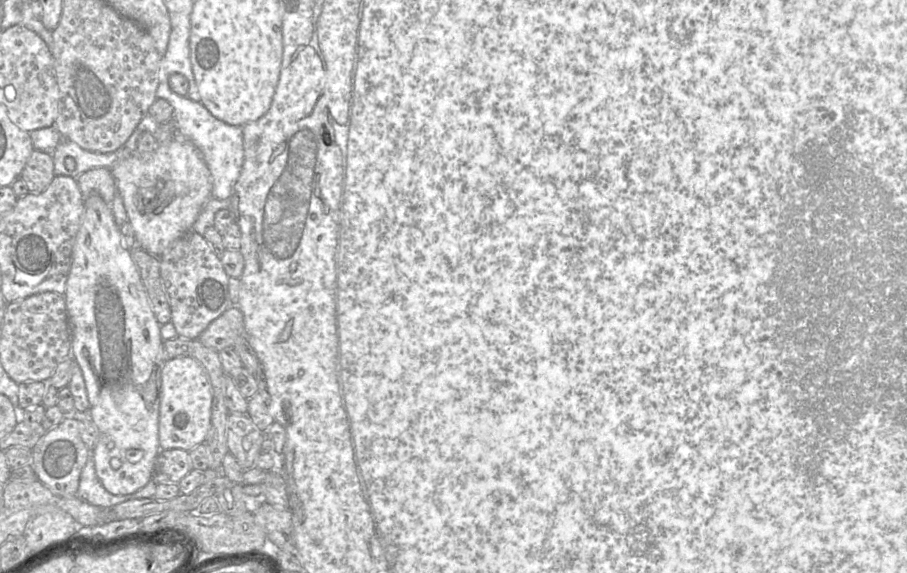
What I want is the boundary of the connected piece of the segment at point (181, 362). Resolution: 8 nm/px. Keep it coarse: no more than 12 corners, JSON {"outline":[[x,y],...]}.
{"outline":[[196,359],[163,363],[160,450],[189,452],[211,425],[212,386]]}

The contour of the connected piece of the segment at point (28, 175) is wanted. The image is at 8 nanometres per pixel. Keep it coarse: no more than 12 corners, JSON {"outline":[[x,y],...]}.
{"outline":[[34,149],[21,173],[29,192],[54,177],[52,154]]}

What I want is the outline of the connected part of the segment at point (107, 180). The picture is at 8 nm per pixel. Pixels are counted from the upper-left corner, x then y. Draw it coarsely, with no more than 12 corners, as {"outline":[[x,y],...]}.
{"outline":[[109,167],[77,178],[84,199],[98,194],[112,203],[117,190]]}

